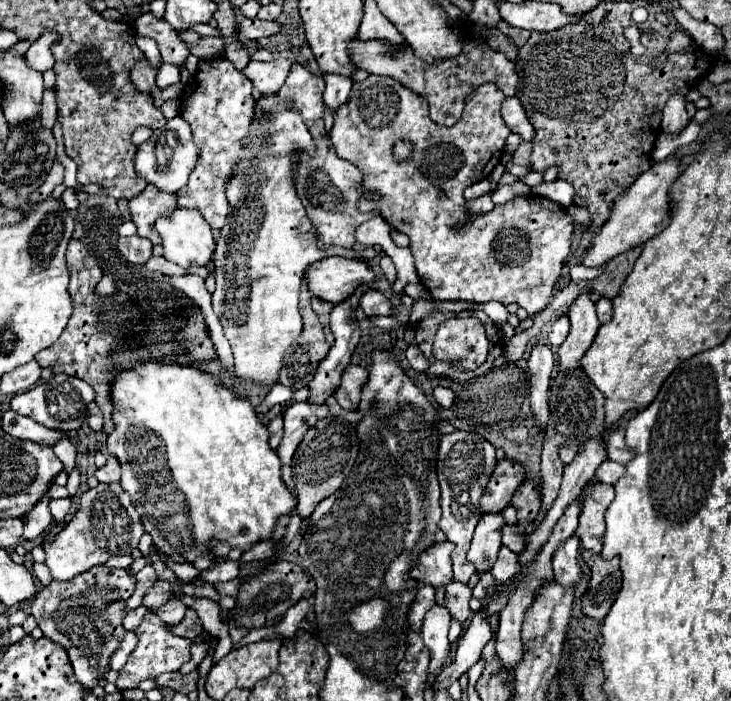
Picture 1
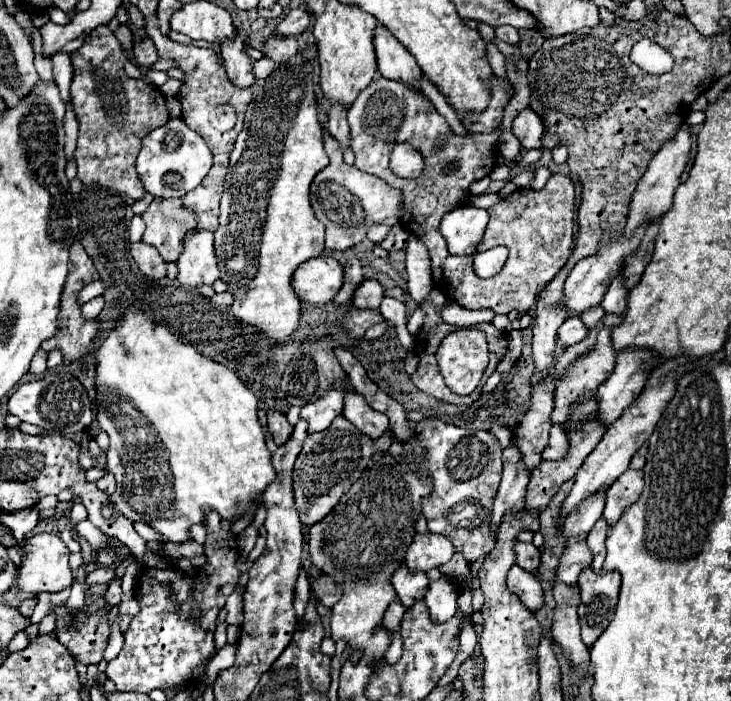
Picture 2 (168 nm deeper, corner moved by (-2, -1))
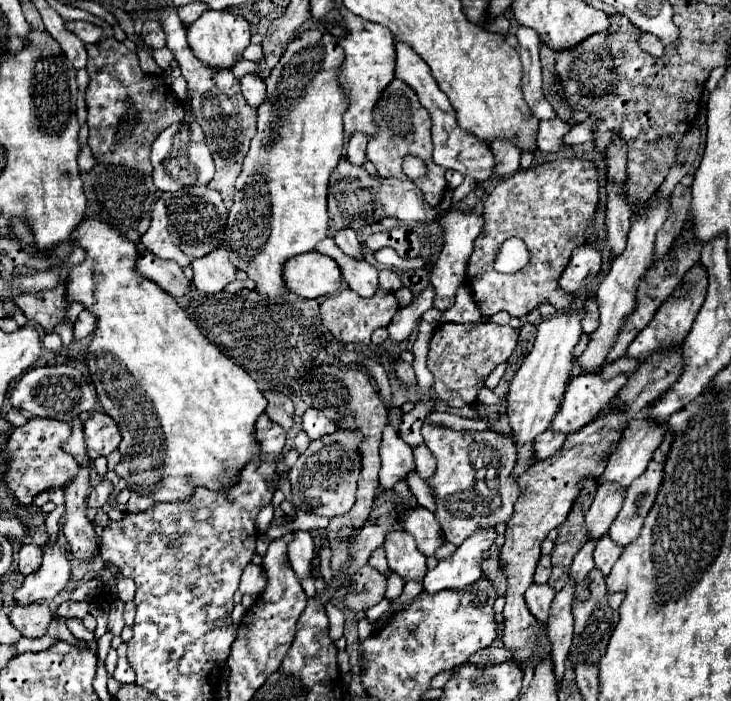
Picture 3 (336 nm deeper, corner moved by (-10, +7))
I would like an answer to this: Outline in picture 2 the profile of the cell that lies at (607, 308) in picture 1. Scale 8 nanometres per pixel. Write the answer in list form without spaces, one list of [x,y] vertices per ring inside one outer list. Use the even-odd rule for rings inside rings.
[[[616,275],[616,279],[608,287],[608,293],[604,295],[602,309],[606,313],[624,313],[626,305],[628,305],[628,289],[624,287],[622,275]]]

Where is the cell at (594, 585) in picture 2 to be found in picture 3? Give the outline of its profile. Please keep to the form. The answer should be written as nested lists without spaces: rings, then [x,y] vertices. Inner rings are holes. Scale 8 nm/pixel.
[[[592,569],[588,573],[588,587],[592,591],[592,597],[584,603],[574,601],[572,605],[572,613],[574,613],[574,639],[572,639],[572,647],[570,647],[570,655],[568,659],[572,663],[576,661],[592,661],[598,665],[600,655],[604,655],[604,649],[608,645],[608,639],[618,623],[618,607],[624,599],[624,591],[612,593],[606,587],[606,577],[600,573],[600,569]]]

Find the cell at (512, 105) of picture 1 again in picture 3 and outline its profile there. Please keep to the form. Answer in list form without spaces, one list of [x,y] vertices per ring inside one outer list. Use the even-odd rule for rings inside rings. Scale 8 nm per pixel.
[[[560,117],[548,119],[548,121],[540,121],[538,125],[538,135],[536,135],[536,143],[538,149],[544,153],[554,153],[562,147],[562,137],[570,131],[570,125],[564,123]]]

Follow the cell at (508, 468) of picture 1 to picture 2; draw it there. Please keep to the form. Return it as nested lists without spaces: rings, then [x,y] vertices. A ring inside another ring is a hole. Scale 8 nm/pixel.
[[[606,313],[606,315],[602,317],[602,321],[598,323],[598,327],[592,329],[592,331],[586,335],[584,341],[580,341],[580,343],[568,347],[568,349],[556,359],[554,369],[552,369],[552,371],[550,371],[550,373],[548,373],[548,375],[546,375],[546,377],[534,387],[534,391],[532,391],[532,399],[530,399],[530,409],[528,409],[528,413],[522,417],[520,427],[516,429],[516,443],[518,443],[518,447],[520,447],[522,455],[524,455],[524,463],[528,465],[530,471],[542,461],[540,453],[542,453],[542,449],[544,449],[546,443],[548,443],[548,435],[550,435],[550,427],[552,427],[552,423],[550,423],[550,413],[552,413],[552,409],[554,409],[554,389],[556,389],[560,377],[564,377],[564,369],[568,369],[568,365],[572,365],[572,361],[574,361],[576,357],[580,357],[580,353],[584,353],[584,349],[590,349],[590,347],[596,343],[598,329],[602,329],[602,327],[614,329],[614,327],[618,327],[618,325],[622,323],[622,317],[624,317],[624,315],[608,315],[608,313]]]

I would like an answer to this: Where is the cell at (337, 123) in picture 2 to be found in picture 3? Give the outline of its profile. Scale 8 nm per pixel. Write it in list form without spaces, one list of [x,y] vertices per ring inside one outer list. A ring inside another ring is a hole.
[[[352,133],[348,139],[348,147],[346,147],[346,155],[348,161],[354,165],[362,165],[364,157],[366,157],[366,143],[368,137],[364,133]]]

